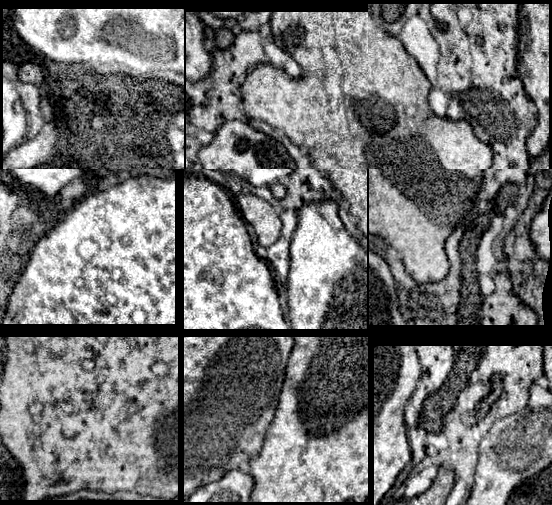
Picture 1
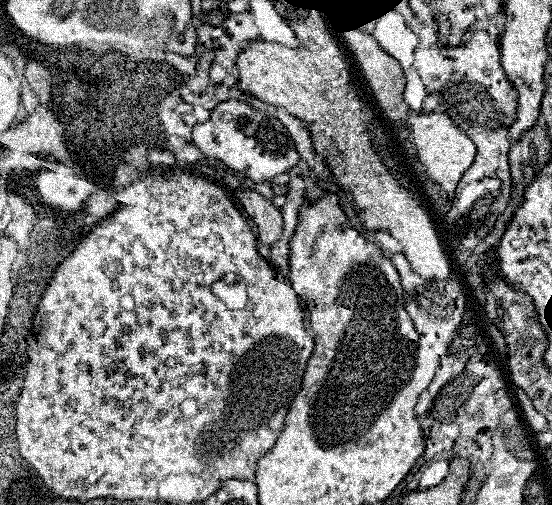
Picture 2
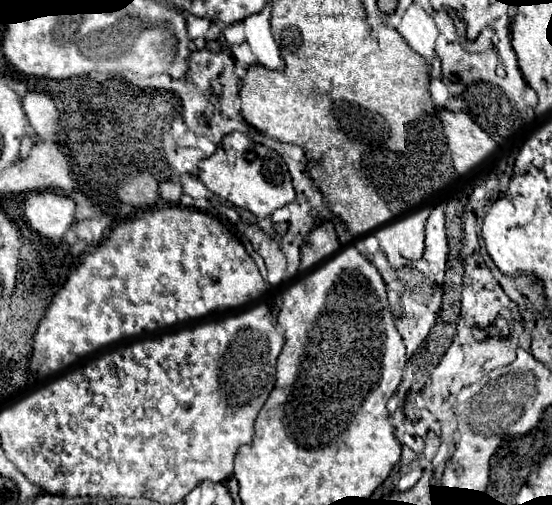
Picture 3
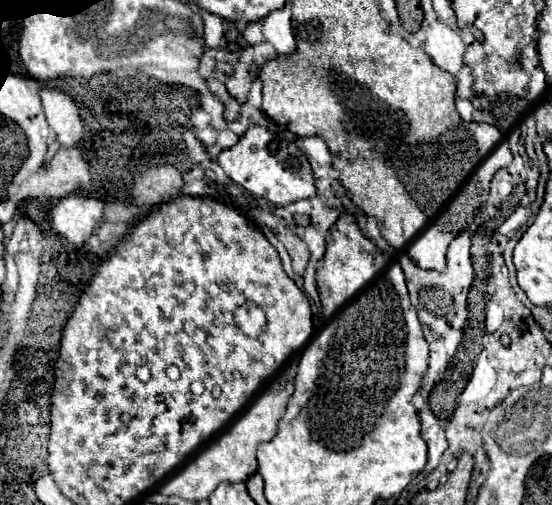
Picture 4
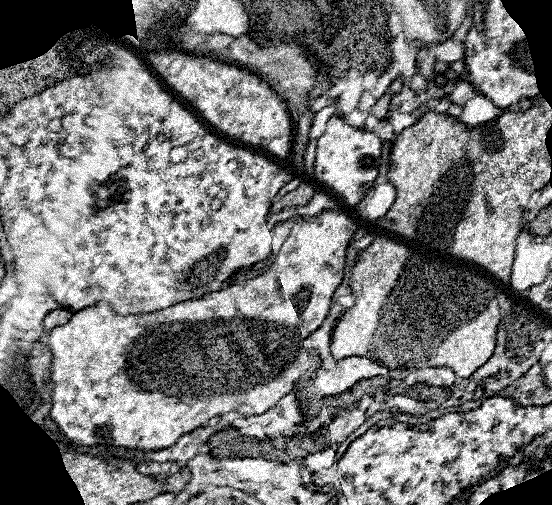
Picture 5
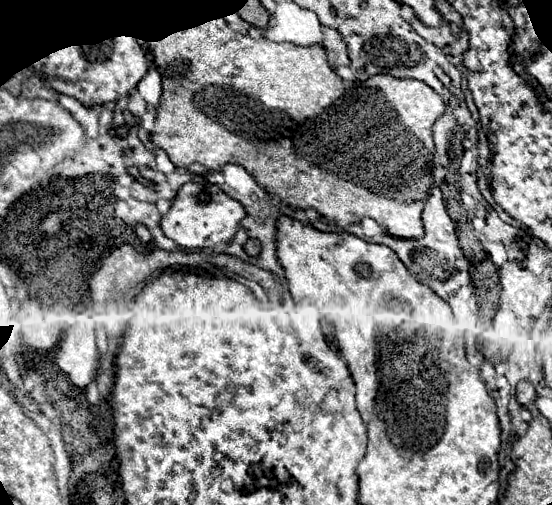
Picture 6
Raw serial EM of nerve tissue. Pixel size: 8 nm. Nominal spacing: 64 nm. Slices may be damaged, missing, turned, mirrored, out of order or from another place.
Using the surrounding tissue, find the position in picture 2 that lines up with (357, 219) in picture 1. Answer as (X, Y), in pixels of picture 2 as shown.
(363, 216)

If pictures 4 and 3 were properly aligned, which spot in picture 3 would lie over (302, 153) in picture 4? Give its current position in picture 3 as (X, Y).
(278, 157)

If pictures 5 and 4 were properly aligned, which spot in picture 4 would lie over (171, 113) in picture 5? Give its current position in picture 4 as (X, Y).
(141, 333)

